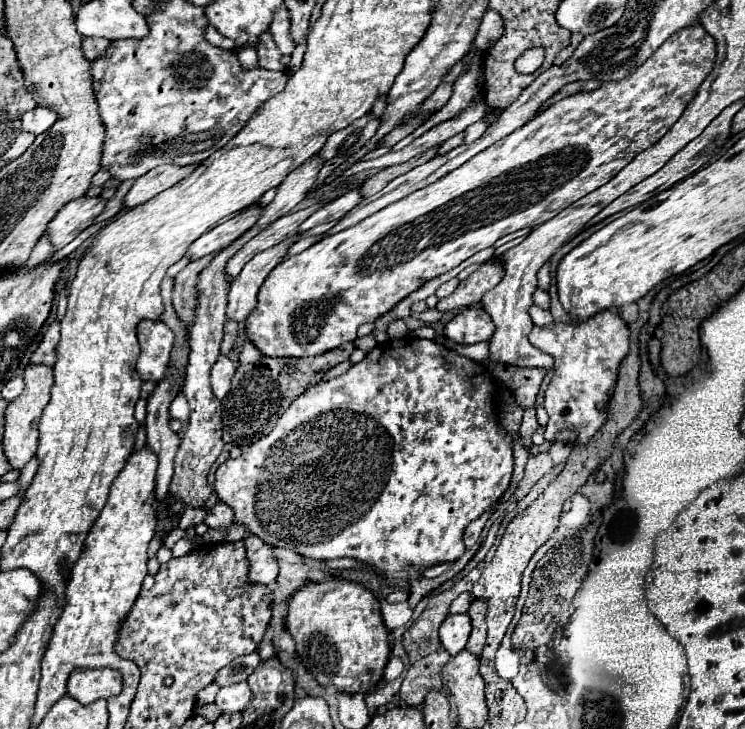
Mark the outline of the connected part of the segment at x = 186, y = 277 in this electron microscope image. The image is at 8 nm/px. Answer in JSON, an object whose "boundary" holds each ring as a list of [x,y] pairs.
{"boundary":[[[222,250],[214,252],[212,256],[204,256],[198,260],[192,260],[176,278],[174,278],[174,292],[172,292],[172,304],[174,310],[188,334],[188,328],[194,324],[194,316],[196,316],[196,306],[198,306],[198,274],[210,264],[210,260],[220,254]]]}

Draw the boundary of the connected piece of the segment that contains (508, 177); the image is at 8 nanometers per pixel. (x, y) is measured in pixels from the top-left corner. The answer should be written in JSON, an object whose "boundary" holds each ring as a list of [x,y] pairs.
{"boundary":[[[700,24],[698,28],[684,28],[678,36],[666,40],[666,44],[626,80],[606,82],[594,92],[562,98],[436,182],[388,204],[360,224],[316,242],[302,254],[280,262],[262,284],[258,306],[246,318],[246,340],[264,356],[272,358],[308,358],[356,340],[356,330],[362,324],[374,322],[378,316],[390,312],[430,278],[456,268],[510,232],[544,224],[582,196],[610,182],[636,154],[656,144],[656,140],[670,130],[682,114],[682,108],[694,98],[698,84],[710,74],[714,52],[714,38],[710,38]]]}

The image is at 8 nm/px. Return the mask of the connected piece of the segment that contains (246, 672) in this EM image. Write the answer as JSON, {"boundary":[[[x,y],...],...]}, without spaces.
{"boundary":[[[252,652],[252,654],[242,656],[242,658],[234,658],[228,666],[224,666],[224,668],[220,668],[220,670],[216,672],[214,684],[226,686],[226,684],[242,682],[242,680],[246,680],[246,678],[254,672],[254,668],[258,666],[258,662],[260,662],[258,652]]]}

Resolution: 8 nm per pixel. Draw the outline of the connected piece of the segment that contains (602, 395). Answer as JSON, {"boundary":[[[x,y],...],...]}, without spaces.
{"boundary":[[[600,310],[598,314],[594,314],[586,320],[578,320],[578,322],[570,322],[570,324],[552,322],[550,326],[542,326],[542,328],[534,326],[532,328],[530,342],[554,358],[554,376],[544,392],[544,406],[550,416],[550,422],[544,428],[548,442],[562,440],[568,446],[574,446],[574,444],[584,446],[598,432],[598,428],[606,422],[606,410],[598,410],[596,404],[608,400],[608,392],[616,384],[618,366],[628,352],[628,336],[630,336],[630,332],[628,332],[626,322],[614,310]]]}

